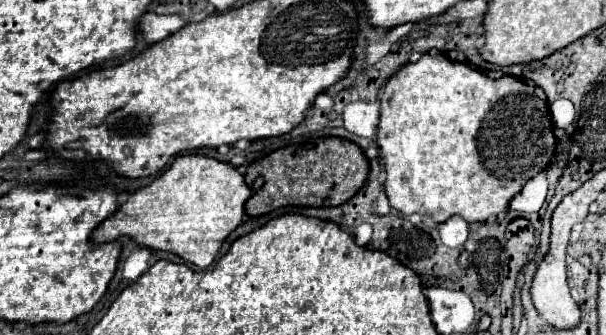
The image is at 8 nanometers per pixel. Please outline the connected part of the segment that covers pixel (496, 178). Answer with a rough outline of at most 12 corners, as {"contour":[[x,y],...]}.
{"contour":[[421,55],[383,87],[403,215],[489,221],[549,169],[537,87]]}

